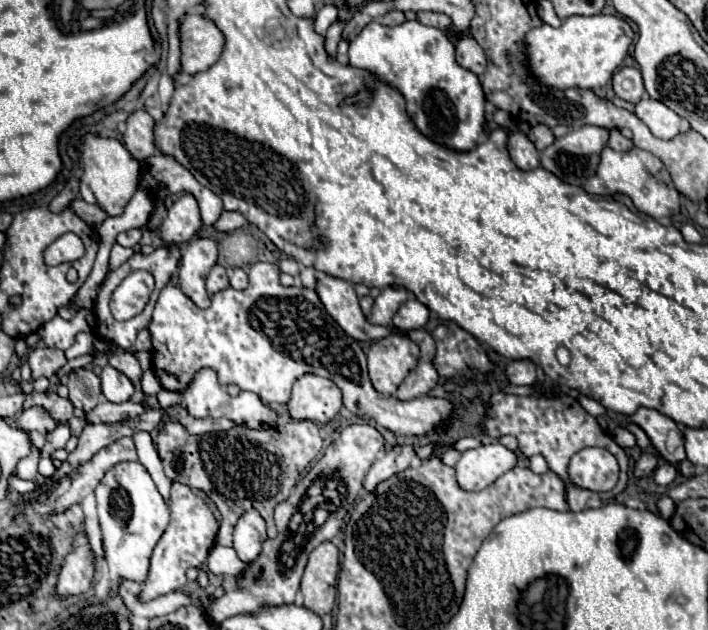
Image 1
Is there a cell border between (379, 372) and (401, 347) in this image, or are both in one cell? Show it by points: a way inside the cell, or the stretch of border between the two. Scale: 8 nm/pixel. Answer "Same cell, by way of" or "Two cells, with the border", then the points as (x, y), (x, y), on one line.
Same cell, by way of (388, 370), (398, 357)

